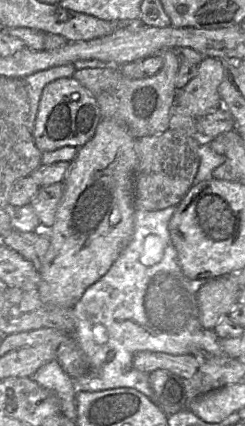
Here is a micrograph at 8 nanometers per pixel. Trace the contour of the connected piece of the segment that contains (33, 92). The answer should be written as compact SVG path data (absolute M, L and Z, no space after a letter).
M73 64L51 67L47 70L38 71L26 76L25 80L28 98L30 102L30 114L28 119L28 128L32 132L35 126L35 121L38 113L41 95L45 86L52 81L60 78L70 78L74 75L77 69Z

